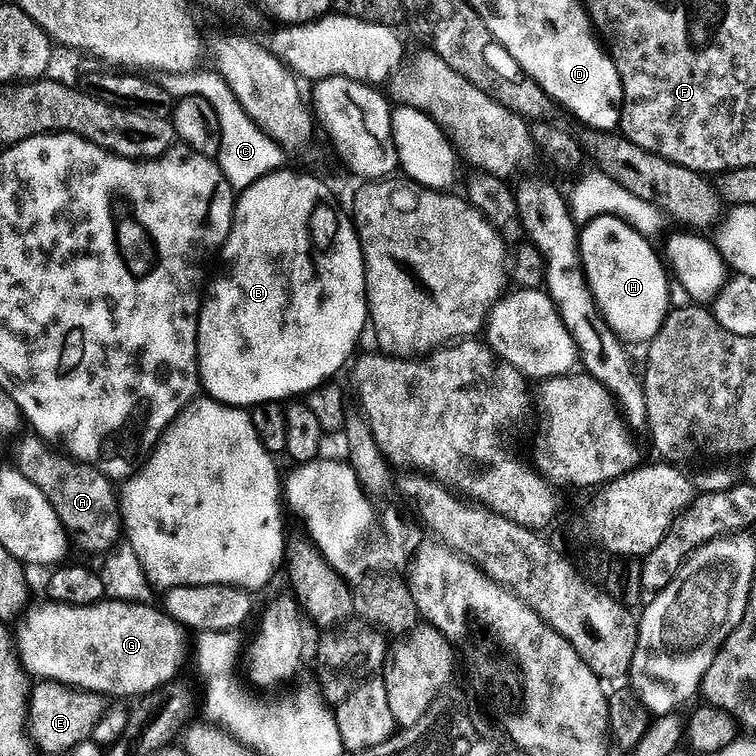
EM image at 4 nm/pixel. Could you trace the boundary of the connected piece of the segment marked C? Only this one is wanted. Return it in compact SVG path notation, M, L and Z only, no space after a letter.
M200 72L185 75L182 82L188 90L195 95L206 98L210 106L214 106L214 114L218 114L220 123L220 175L226 184L235 190L249 188L254 182L258 182L263 176L272 172L281 171L285 167L285 149L277 144L259 128L252 120L250 114L242 108L241 102L235 97L234 90L230 88L224 77L212 72Z

